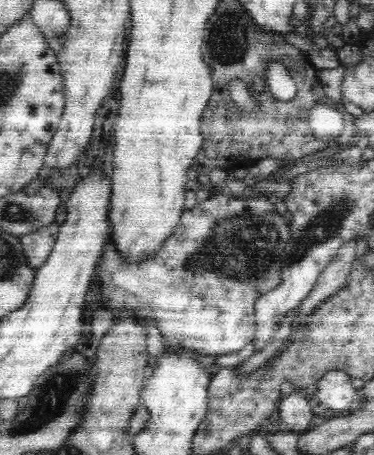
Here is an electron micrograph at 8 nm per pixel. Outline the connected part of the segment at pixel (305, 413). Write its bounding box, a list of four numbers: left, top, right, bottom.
[277,391,313,431]

